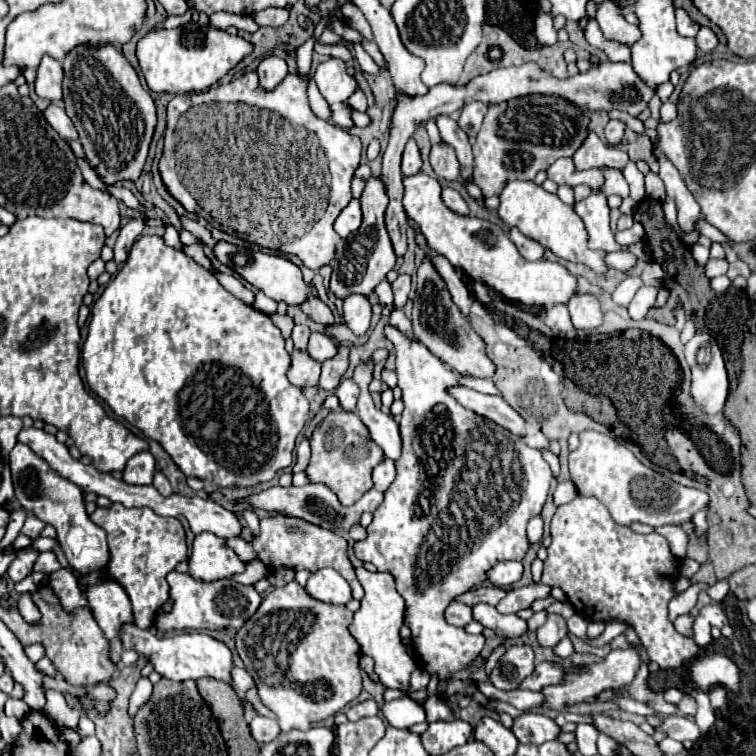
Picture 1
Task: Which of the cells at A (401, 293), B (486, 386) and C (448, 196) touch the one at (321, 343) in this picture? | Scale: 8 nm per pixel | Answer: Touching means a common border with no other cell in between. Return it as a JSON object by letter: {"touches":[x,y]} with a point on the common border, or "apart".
{"A":"apart","B":"apart","C":"apart"}

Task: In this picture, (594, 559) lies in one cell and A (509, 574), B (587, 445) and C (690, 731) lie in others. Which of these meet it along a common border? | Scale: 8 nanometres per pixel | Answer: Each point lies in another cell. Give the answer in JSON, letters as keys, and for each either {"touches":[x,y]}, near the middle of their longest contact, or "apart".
{"A":"apart","B":{"touches":[606,508]},"C":{"touches":[700,728]}}

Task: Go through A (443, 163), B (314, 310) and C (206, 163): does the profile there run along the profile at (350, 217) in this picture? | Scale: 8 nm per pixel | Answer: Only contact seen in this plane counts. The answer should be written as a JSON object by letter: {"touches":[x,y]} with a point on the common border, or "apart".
{"A":"apart","B":"apart","C":{"touches":[336,219]}}

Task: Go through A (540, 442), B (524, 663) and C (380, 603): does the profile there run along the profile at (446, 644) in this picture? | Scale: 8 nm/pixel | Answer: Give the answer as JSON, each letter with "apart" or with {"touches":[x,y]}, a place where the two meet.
{"A":{"touches":[529,445]},"B":"apart","C":{"touches":[397,591]}}

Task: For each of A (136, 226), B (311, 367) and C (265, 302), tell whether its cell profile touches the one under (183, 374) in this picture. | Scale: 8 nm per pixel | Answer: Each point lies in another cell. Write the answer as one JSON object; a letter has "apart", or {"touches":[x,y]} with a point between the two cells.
{"A":{"touches":[129,250]},"B":{"touches":[288,371]},"C":{"touches":[261,311]}}

